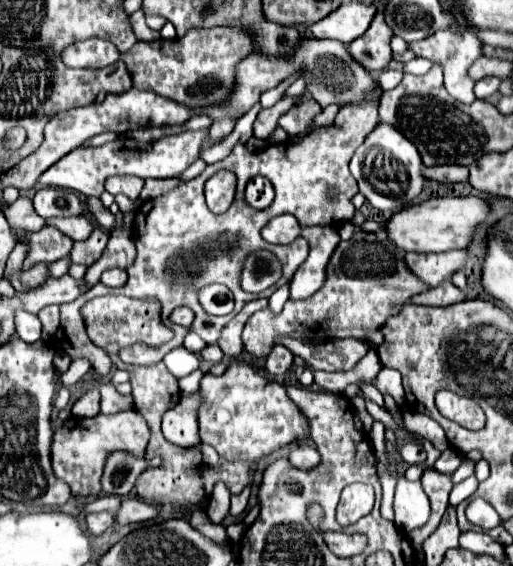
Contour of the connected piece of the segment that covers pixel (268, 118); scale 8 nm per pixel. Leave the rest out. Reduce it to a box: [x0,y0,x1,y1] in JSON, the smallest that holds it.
[254,98,296,140]

